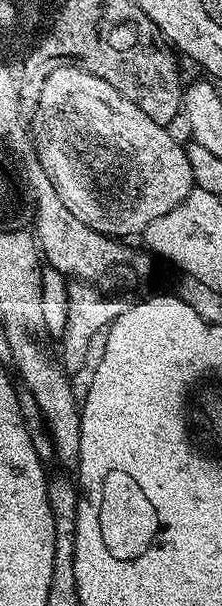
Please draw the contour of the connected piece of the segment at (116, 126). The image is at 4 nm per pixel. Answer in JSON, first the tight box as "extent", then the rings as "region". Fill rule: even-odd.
{"extent":[28,63,196,239],"region":[[[62,63],[51,68],[48,79],[44,79],[38,92],[38,103],[33,106],[34,122],[28,125],[34,143],[34,154],[44,167],[56,195],[64,202],[64,207],[80,219],[92,231],[105,237],[130,239],[145,234],[152,219],[168,215],[196,188],[192,167],[188,163],[186,145],[178,142],[165,125],[156,123],[132,103],[112,83],[92,75],[73,63]]]}

